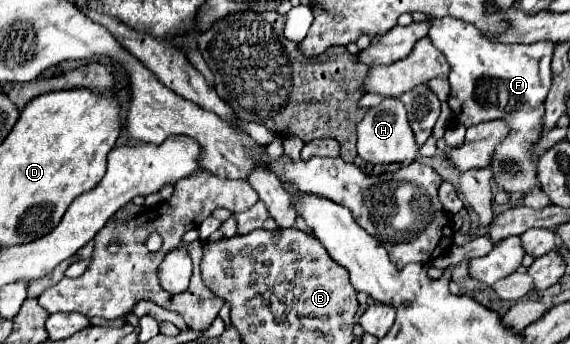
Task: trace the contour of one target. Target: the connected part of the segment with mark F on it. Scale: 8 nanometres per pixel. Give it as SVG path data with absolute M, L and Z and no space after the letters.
M434 18L432 20L432 28L428 32L432 44L446 56L446 60L450 62L452 70L450 70L450 96L448 96L448 106L452 108L452 114L456 118L456 122L464 124L464 126L474 126L486 120L496 120L502 118L508 122L508 126L512 128L508 140L502 142L502 146L498 148L498 186L510 194L526 194L532 188L540 186L536 180L536 162L532 162L534 158L534 148L536 142L540 138L538 130L540 130L540 122L542 122L542 114L544 114L544 98L550 90L550 62L552 62L552 54L554 54L554 44L552 42L534 42L534 44L502 44L496 40L486 38L478 28L474 28L472 24L466 24L462 20L454 20L454 18Z

